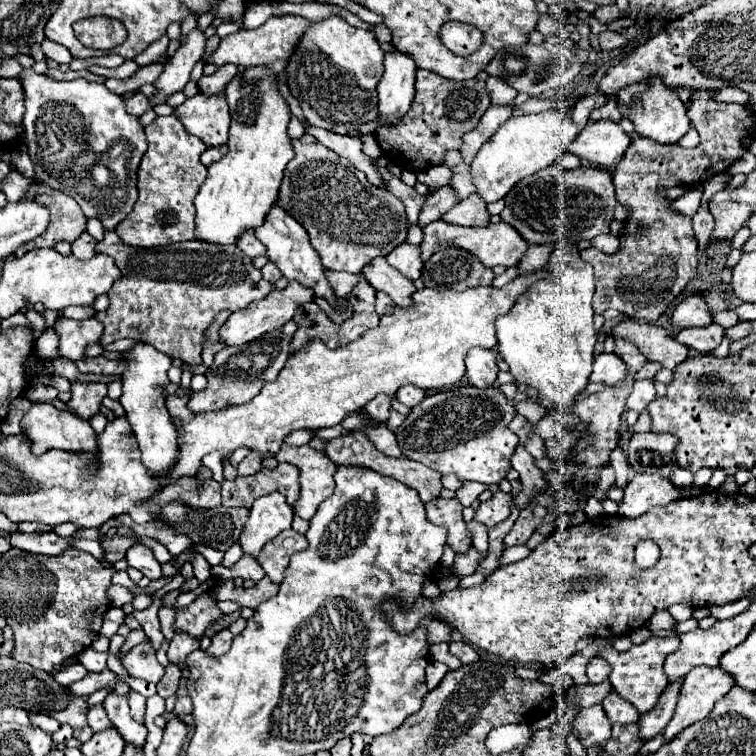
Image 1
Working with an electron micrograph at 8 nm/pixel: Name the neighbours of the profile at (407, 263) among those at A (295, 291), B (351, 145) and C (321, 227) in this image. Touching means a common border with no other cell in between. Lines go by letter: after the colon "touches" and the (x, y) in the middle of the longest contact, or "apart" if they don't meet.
A: apart
B: apart
C: touches (396, 246)

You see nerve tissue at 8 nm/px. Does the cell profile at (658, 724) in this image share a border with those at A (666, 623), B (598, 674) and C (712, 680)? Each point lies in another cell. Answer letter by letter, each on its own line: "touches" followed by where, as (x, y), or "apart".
A: apart
B: apart
C: touches (674, 708)

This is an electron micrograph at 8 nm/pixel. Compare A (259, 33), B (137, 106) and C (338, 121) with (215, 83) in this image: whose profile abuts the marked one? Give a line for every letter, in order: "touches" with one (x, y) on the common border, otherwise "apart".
A: touches (231, 64)
B: apart
C: apart

